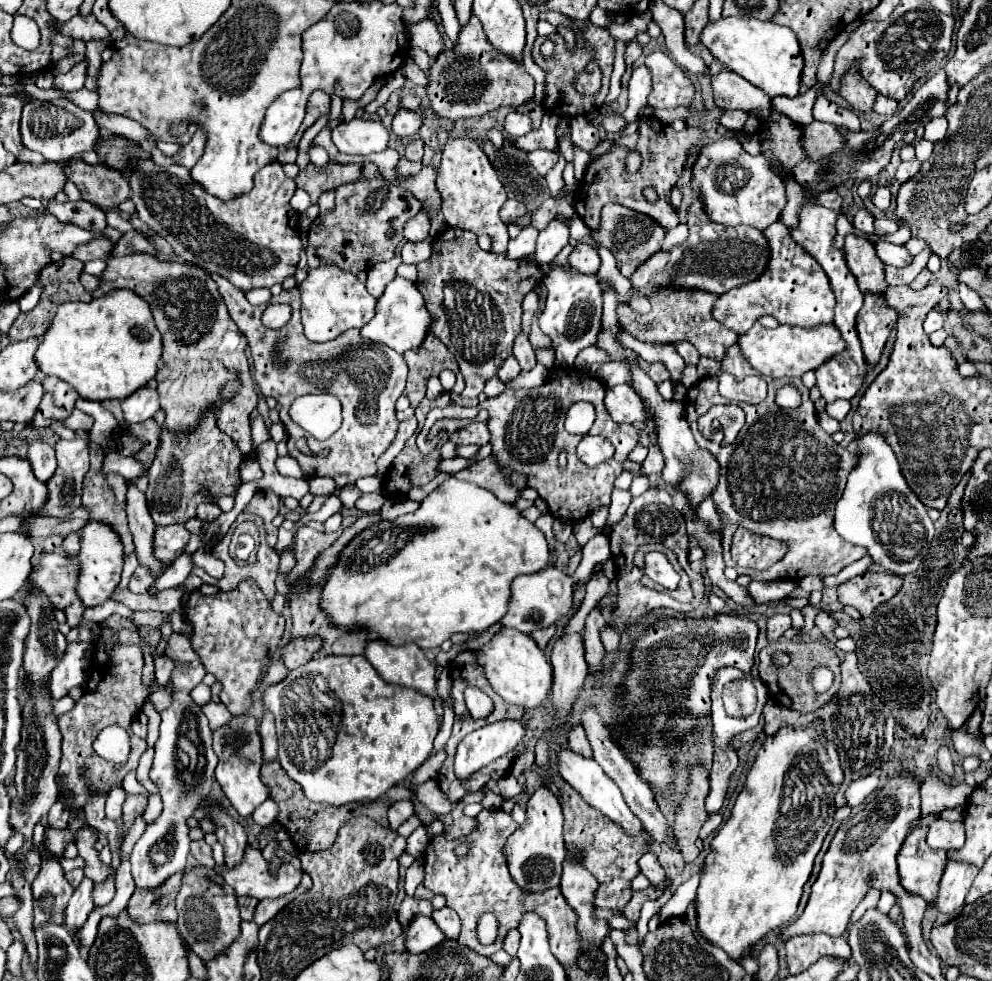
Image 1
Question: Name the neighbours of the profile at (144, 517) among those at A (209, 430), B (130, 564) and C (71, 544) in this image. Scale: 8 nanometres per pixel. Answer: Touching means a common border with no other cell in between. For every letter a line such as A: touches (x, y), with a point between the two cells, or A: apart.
A: touches (148, 509)
B: touches (136, 558)
C: apart

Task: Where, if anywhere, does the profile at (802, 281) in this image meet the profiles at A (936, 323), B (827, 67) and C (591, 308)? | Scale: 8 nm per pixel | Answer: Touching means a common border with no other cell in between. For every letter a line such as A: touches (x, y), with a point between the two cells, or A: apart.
A: apart
B: apart
C: apart

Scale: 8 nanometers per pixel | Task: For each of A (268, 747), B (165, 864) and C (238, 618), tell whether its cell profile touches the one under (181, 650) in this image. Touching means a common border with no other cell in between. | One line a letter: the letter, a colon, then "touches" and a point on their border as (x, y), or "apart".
A: apart
B: touches (189, 661)
C: touches (194, 649)

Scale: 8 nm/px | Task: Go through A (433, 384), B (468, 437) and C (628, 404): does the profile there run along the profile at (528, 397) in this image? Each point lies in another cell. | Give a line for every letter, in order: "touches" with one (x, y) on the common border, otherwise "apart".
A: apart
B: touches (488, 429)
C: touches (609, 413)

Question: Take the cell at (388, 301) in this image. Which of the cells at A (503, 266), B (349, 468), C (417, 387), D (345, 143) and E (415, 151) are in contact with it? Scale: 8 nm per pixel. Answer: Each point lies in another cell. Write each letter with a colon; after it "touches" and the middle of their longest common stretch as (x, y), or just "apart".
A: touches (426, 306)
B: touches (378, 343)
C: touches (420, 346)
D: apart
E: apart

